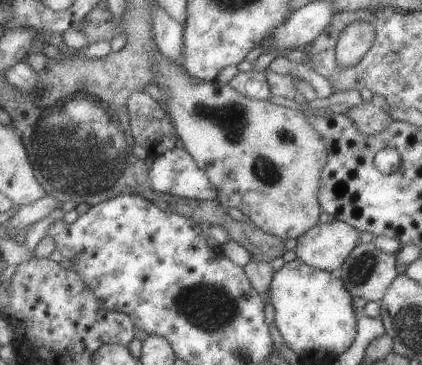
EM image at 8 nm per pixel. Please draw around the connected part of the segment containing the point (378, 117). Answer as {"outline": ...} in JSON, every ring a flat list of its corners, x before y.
{"outline":[[365,102,358,106,352,106,344,112,345,117,350,118,351,123,364,136,372,136,386,128,393,120,381,108]]}

